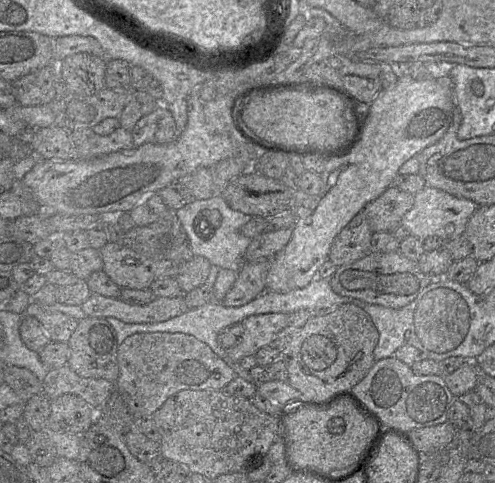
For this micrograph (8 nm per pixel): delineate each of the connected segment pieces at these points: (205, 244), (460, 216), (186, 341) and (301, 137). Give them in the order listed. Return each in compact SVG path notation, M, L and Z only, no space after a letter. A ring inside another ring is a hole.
M221 194L208 199L193 200L191 203L176 210L177 217L183 226L188 237L190 248L193 255L202 256L209 260L211 265L218 266L222 269L230 269L238 272L245 263L245 252L251 242L248 238L240 233L240 228L248 223L253 216L244 214L240 211L233 210L222 197ZM203 210L218 210L220 212L220 224L213 228L204 225L199 225L197 219L202 218Z
M425 187L414 194L414 203L401 219L401 224L409 234L424 240L428 237L439 237L452 241L464 235L466 224L478 205L471 200L456 197L433 187Z
M147 332L126 338L118 347L119 377L116 389L122 395L136 420L152 418L165 401L182 390L223 390L237 377L234 369L207 344L184 333Z
M275 91L253 95L246 104L243 119L259 137L285 146L339 148L353 136L357 116L349 101L329 91Z

